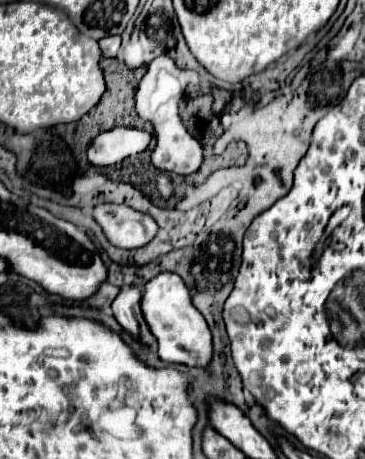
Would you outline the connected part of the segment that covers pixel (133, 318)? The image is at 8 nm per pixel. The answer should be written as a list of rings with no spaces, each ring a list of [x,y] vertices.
[[[137,286],[121,288],[121,292],[113,300],[111,308],[113,308],[115,320],[125,330],[125,334],[129,334],[131,340],[139,342],[143,348],[151,348],[157,342],[155,342],[155,336],[149,330],[149,324],[143,320],[143,314],[141,314],[141,308],[139,308],[139,298],[141,296],[143,294]]]

